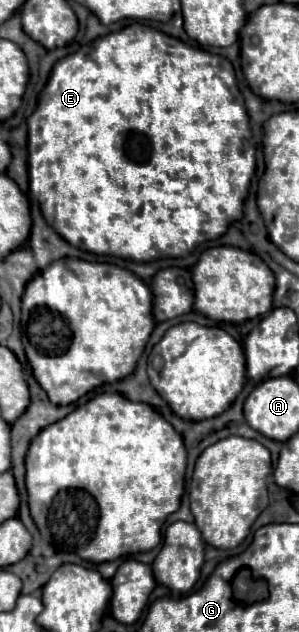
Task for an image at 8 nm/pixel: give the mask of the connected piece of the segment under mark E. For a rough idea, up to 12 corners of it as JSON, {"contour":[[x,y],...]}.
{"contour":[[139,22],[53,66],[29,194],[137,262],[225,234],[231,62]]}

